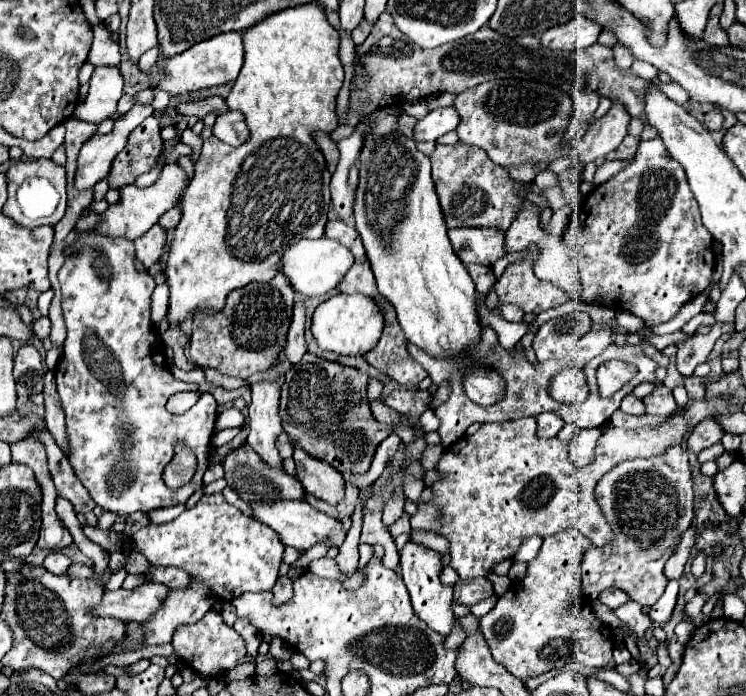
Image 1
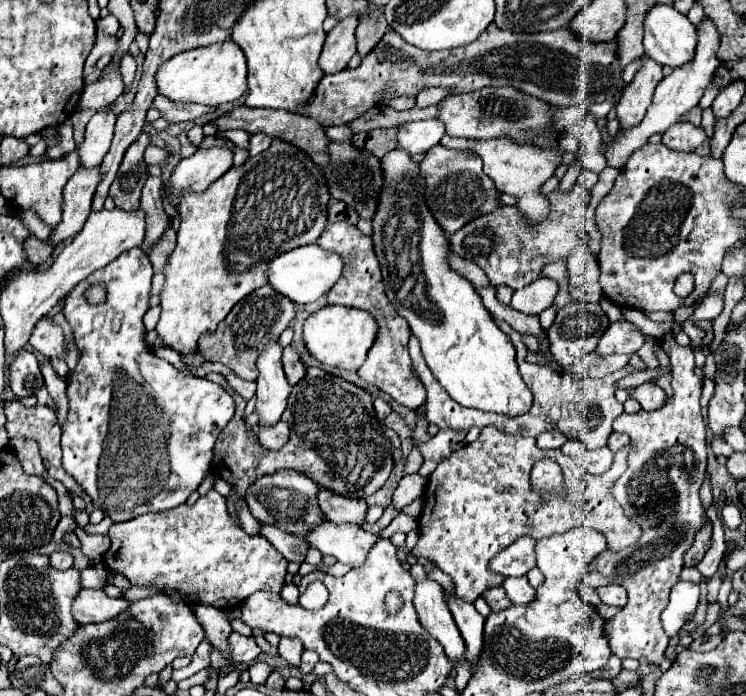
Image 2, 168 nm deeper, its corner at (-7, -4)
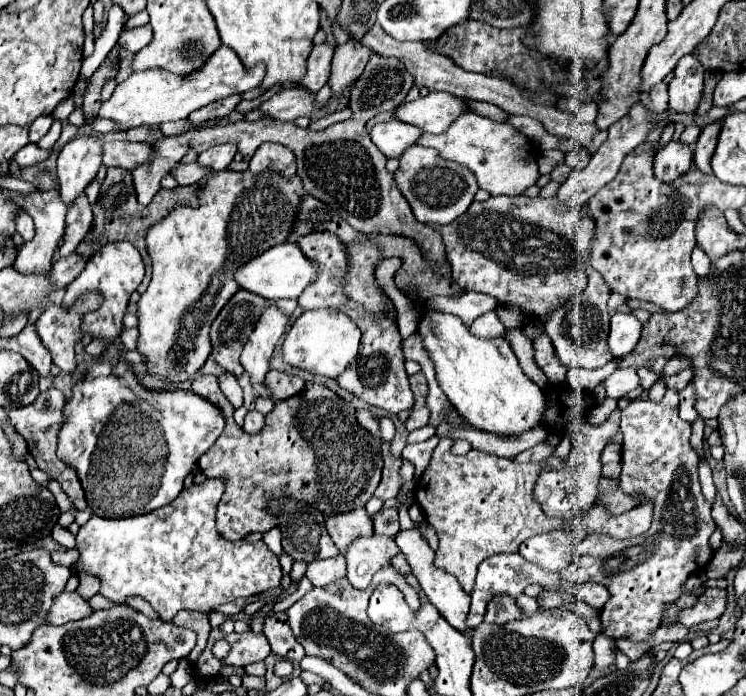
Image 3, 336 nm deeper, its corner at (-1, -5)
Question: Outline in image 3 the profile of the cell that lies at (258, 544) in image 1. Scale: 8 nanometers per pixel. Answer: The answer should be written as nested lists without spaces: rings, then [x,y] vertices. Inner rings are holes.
[[[205,479],[201,485],[183,489],[173,503],[157,511],[149,511],[127,519],[103,519],[91,517],[77,533],[77,551],[81,565],[73,563],[71,571],[79,573],[79,567],[101,579],[101,595],[111,601],[125,603],[129,595],[143,597],[163,621],[171,621],[177,611],[193,609],[201,613],[211,613],[215,607],[235,601],[237,597],[247,597],[253,593],[265,593],[281,585],[281,565],[279,557],[269,551],[263,541],[243,543],[227,541],[216,528],[216,510],[223,495],[221,479]]]

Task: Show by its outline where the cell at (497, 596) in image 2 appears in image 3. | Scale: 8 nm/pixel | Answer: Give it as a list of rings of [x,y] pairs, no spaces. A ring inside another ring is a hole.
[[[499,595],[495,597],[485,613],[485,621],[487,623],[507,623],[513,619],[521,619],[523,611],[517,607],[515,599],[509,595]]]

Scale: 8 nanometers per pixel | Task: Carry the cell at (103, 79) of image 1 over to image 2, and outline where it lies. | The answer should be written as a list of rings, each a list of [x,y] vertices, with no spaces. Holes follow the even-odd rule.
[[[111,108],[97,110],[97,114],[89,120],[85,128],[85,140],[75,148],[81,168],[95,168],[103,162],[111,146],[115,120],[117,116],[111,112]]]

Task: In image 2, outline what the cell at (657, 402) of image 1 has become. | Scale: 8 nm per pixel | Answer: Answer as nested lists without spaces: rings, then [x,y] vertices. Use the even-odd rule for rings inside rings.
[[[645,382],[635,388],[629,388],[629,398],[637,400],[643,406],[643,410],[657,410],[667,400],[665,392],[655,382]]]

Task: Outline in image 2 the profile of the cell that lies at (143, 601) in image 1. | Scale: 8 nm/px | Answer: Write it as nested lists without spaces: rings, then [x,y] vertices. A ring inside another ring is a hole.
[[[81,590],[73,600],[73,618],[77,624],[91,624],[115,618],[131,602],[109,598],[103,590]]]

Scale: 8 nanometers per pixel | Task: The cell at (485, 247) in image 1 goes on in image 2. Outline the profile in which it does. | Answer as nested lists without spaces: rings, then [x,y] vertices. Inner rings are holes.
[[[575,184],[569,192],[549,192],[545,196],[549,200],[549,214],[541,222],[531,222],[525,218],[517,204],[515,206],[497,206],[493,212],[483,214],[471,222],[467,222],[461,230],[449,236],[451,250],[475,262],[495,286],[509,286],[519,290],[537,278],[543,276],[543,266],[567,260],[569,254],[583,244],[585,232],[585,208],[589,204],[591,194]]]

